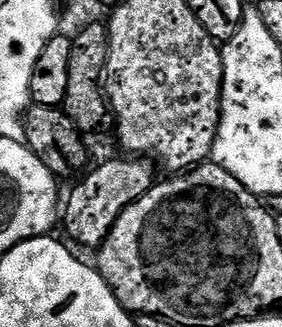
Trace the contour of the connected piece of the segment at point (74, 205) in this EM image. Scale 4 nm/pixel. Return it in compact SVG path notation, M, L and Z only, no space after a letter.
M124 159L128 161L104 161L97 169L89 168L87 172L79 178L80 181L72 189L72 194L68 197L68 202L62 205L62 225L68 232L69 242L77 241L80 245L92 245L99 247L110 235L118 215L130 207L146 191L150 191L152 186L157 184L158 176L152 168L153 162L148 159Z

